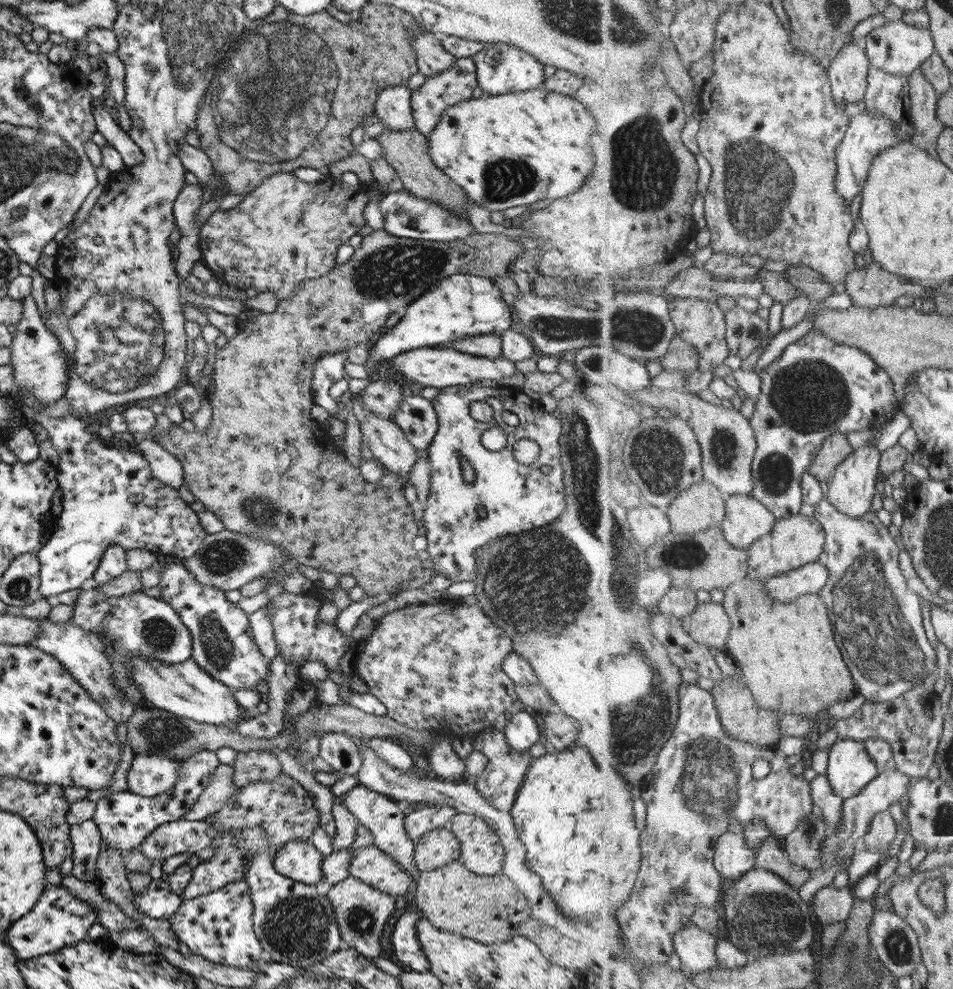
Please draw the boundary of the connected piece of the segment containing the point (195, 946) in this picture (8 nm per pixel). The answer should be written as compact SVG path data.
M237 879L236 881L225 883L225 886L220 886L216 889L208 894L181 901L179 908L168 918L168 923L171 930L175 933L178 942L185 944L195 956L199 956L213 964L249 970L253 965L259 963L264 956L260 942L252 929L253 908L248 884L244 879Z

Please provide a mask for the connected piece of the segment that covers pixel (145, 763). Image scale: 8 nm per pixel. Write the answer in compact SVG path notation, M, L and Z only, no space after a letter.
M133 753L127 770L127 791L139 796L155 796L173 788L181 763L162 754Z

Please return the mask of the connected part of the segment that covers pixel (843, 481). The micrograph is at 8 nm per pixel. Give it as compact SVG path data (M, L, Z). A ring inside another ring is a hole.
M869 441L864 447L856 449L838 466L837 472L827 482L827 498L839 512L853 518L861 518L873 512L871 508L873 508L873 498L877 492L875 488L877 488L877 482L883 479L880 472L881 459L882 453L875 448L875 443Z

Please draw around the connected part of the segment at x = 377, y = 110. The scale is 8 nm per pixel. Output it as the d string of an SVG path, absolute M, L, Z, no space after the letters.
M406 85L388 86L377 93L372 110L384 128L394 131L414 128L410 111L410 93Z

